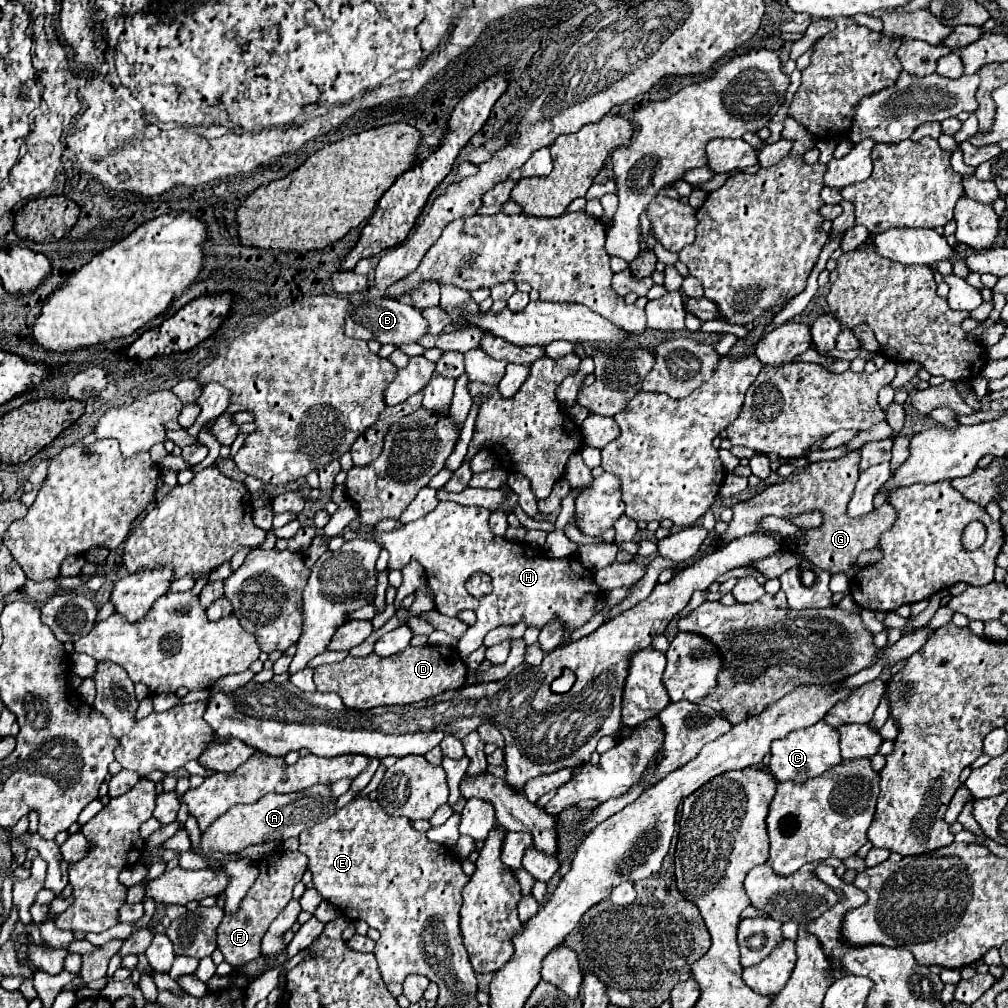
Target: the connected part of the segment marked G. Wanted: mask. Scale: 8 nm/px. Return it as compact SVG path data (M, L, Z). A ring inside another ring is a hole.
M850 451L848 455L834 459L834 461L816 461L800 469L798 473L790 475L786 481L770 485L766 491L760 495L738 503L732 507L734 515L732 521L728 523L726 533L718 535L708 547L706 555L714 553L716 549L722 549L722 545L728 545L734 539L740 539L744 535L760 531L762 517L774 515L774 517L794 517L800 513L810 513L812 509L824 513L824 525L820 529L800 529L800 535L794 539L784 539L784 545L788 547L790 553L816 563L820 569L828 573L846 573L848 577L854 577L858 571L856 567L856 557L860 551L866 549L876 549L880 535L892 527L896 521L896 511L890 507L890 503L885 502L881 507L873 509L864 517L848 517L848 501L852 497L854 485L856 485L856 475L858 475L858 461L860 455L858 451Z

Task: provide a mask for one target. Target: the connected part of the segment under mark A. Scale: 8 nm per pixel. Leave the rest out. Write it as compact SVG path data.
M314 785L312 789L302 789L286 795L264 795L260 801L252 805L236 805L228 813L224 813L218 821L214 821L206 833L202 833L200 853L212 857L214 851L222 853L240 853L242 849L266 841L284 841L288 837L296 837L304 829L326 821L336 813L336 797L332 797L330 785Z

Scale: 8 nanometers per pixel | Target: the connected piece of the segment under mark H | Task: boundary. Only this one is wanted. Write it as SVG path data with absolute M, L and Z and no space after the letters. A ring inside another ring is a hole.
M444 501L444 503L438 503L438 507L432 513L428 513L426 517L412 521L408 525L402 525L400 529L382 533L376 529L360 527L360 529L356 529L356 533L374 535L374 541L390 553L390 569L402 569L410 561L422 563L426 569L428 585L434 591L434 603L436 603L438 613L456 617L462 609L474 609L478 621L474 627L470 627L460 637L460 643L458 643L458 653L462 657L468 657L476 647L482 647L484 635L498 625L526 623L526 625L534 625L534 627L542 629L548 621L552 621L554 617L560 617L566 625L564 639L568 639L574 629L578 629L580 625L584 625L586 621L590 621L594 617L594 605L602 593L602 589L594 583L594 573L590 569L586 569L574 555L564 557L564 559L550 559L540 549L530 549L526 543L512 543L512 541L506 541L504 537L494 535L488 527L488 515L490 515L490 511L484 507L464 507L464 505L458 505L452 501ZM478 571L488 573L492 577L492 585L494 585L492 593L486 597L480 597L480 599L472 597L464 589L464 583L470 579L470 575L478 573Z

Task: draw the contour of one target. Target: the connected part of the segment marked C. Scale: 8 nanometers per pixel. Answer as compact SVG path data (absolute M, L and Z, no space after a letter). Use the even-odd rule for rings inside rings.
M818 721L816 725L810 725L806 729L798 729L788 733L786 739L776 739L772 743L772 759L770 759L770 769L772 775L778 781L798 781L804 783L812 777L822 775L824 771L828 771L832 765L840 763L840 747L838 747L838 731L834 727L830 727L824 721Z

